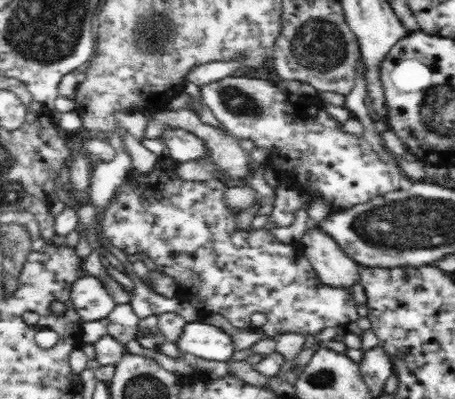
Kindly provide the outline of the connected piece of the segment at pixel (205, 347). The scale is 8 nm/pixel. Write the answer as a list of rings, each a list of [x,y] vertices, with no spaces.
[[[203,320],[186,322],[175,347],[186,354],[220,362],[226,362],[236,352],[229,334]]]

